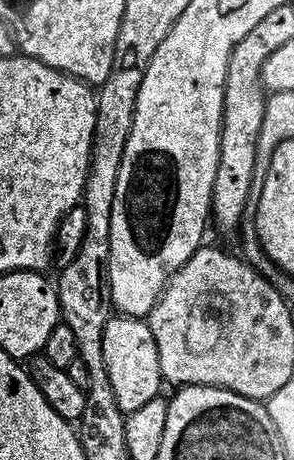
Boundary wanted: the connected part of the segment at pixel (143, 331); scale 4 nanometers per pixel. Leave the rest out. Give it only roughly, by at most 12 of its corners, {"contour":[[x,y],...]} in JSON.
{"contour":[[148,321],[105,323],[103,356],[114,400],[128,416],[162,397]]}

